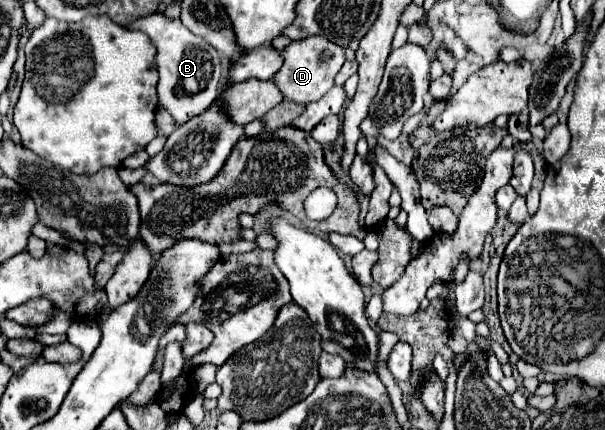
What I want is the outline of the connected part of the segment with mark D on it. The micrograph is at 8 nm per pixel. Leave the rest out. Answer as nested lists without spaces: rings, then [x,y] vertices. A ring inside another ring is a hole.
[[[307,36],[307,40],[295,40],[287,48],[283,48],[281,56],[283,66],[273,76],[273,82],[277,84],[285,100],[291,100],[295,104],[309,104],[331,90],[333,80],[345,62],[345,48],[323,36]]]

